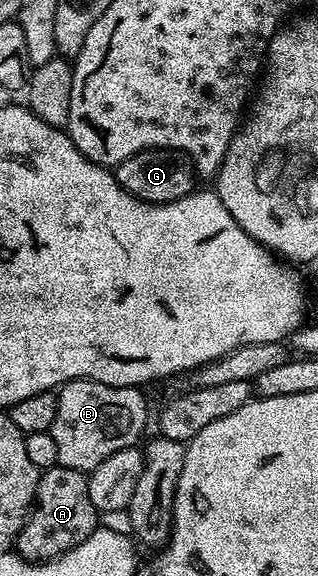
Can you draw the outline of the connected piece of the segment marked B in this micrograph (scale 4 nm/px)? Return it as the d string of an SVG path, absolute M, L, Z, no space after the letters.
M69 380L57 389L56 422L52 422L49 431L56 438L59 465L89 474L116 450L135 447L146 428L142 392L138 386L117 388L95 380Z

